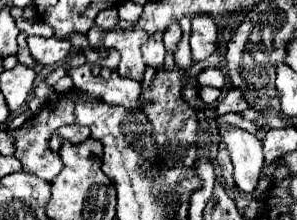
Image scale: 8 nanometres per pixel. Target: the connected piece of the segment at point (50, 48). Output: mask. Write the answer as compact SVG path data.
M29 37L29 51L35 63L39 65L55 65L61 63L71 49L69 41L61 41L57 37Z

